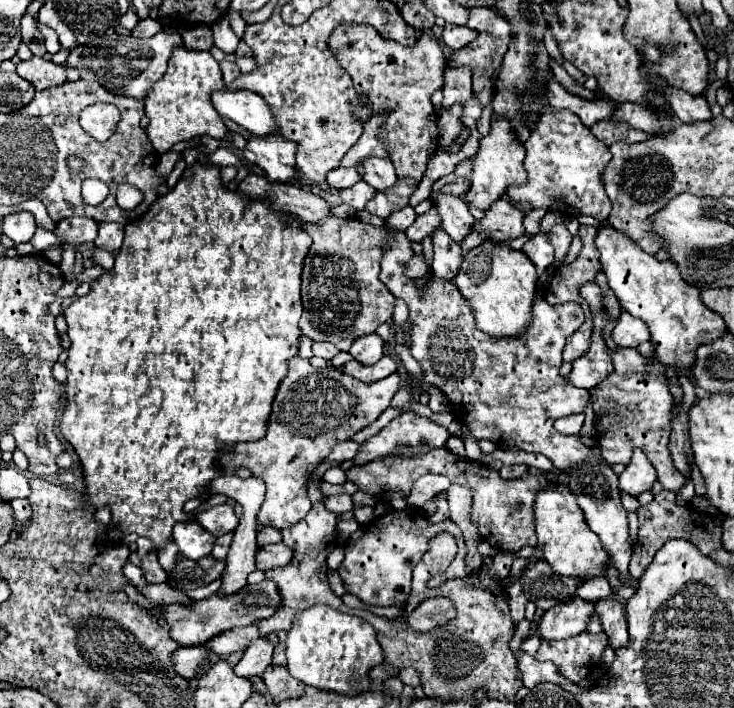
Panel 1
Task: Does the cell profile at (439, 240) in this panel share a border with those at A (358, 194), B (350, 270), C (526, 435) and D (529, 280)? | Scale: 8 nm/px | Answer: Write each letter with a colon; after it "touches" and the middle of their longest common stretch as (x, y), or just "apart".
A: apart
B: apart
C: touches (441, 279)
D: touches (460, 266)

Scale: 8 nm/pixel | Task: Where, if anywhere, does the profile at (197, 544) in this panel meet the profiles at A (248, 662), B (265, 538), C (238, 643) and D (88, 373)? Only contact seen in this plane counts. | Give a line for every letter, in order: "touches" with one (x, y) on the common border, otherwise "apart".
A: apart
B: apart
C: apart
D: touches (176, 524)

